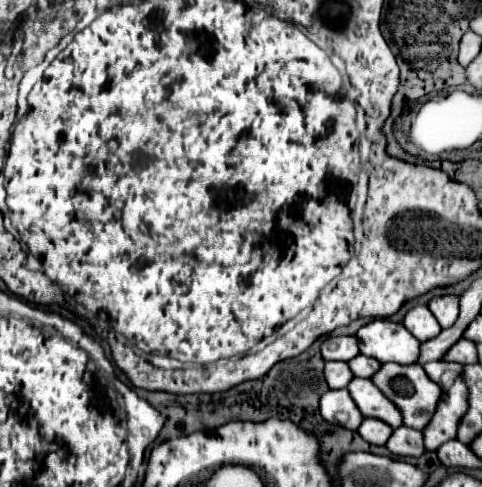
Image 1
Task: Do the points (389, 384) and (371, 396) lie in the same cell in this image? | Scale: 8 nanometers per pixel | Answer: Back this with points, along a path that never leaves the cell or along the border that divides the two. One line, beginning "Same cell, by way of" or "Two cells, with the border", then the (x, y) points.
Two cells, with the border (371, 379), (381, 390), (381, 393), (401, 410), (404, 426)

